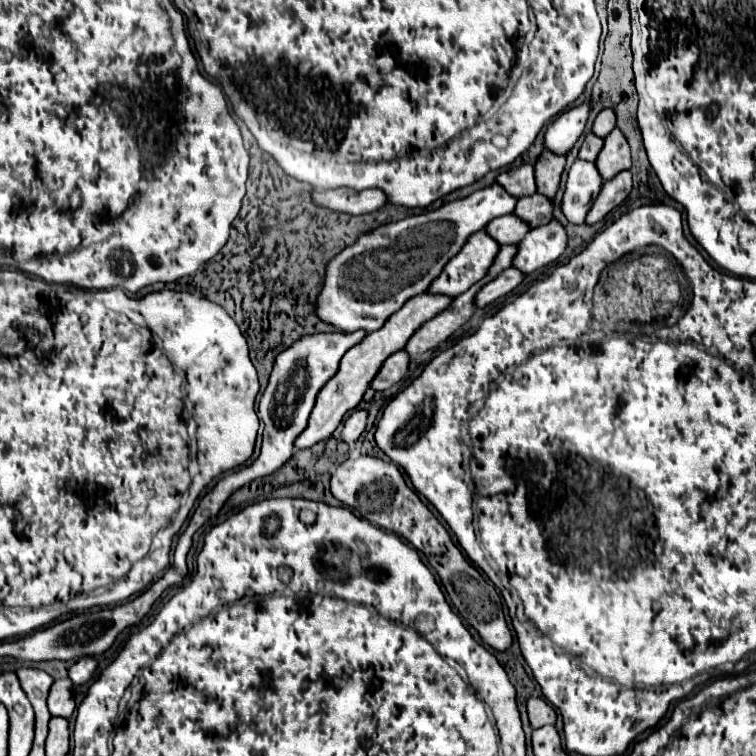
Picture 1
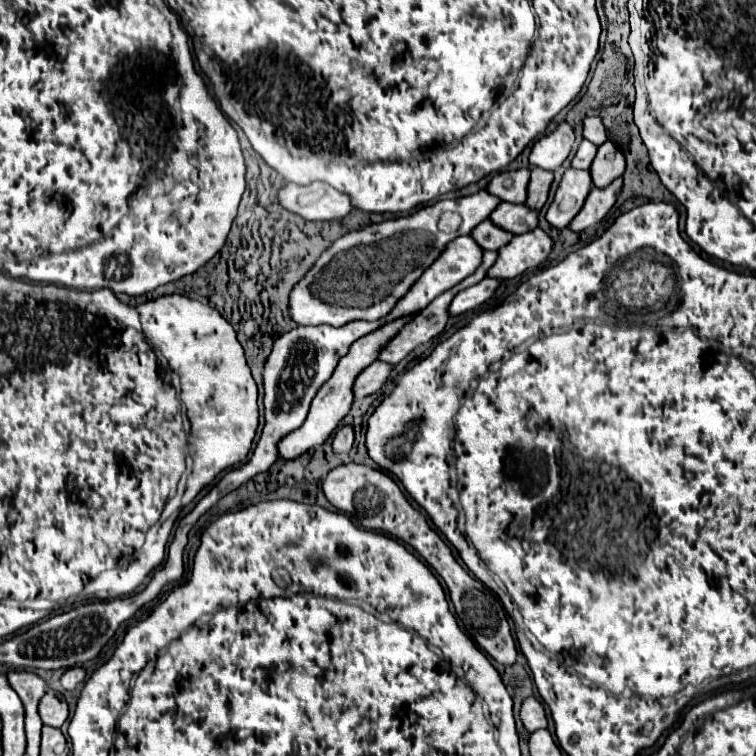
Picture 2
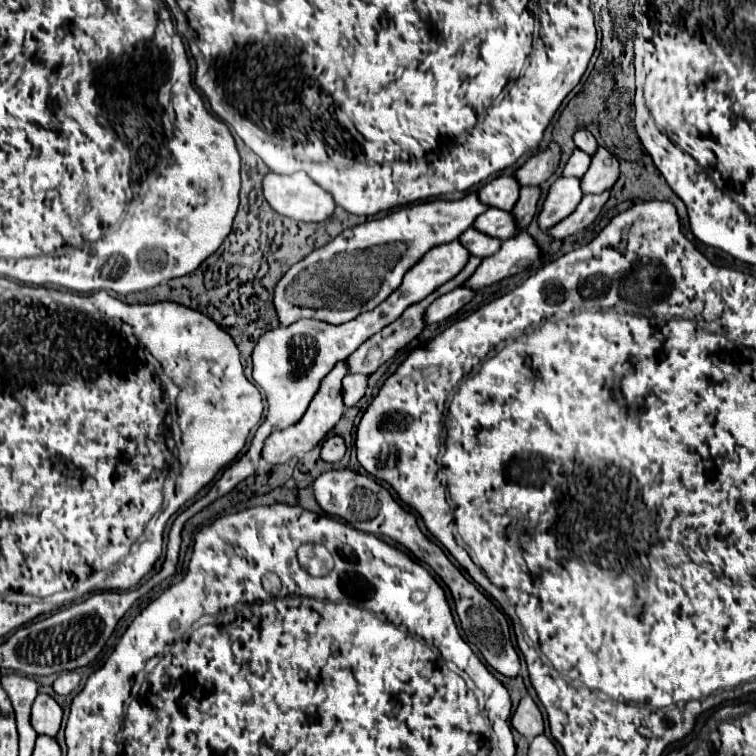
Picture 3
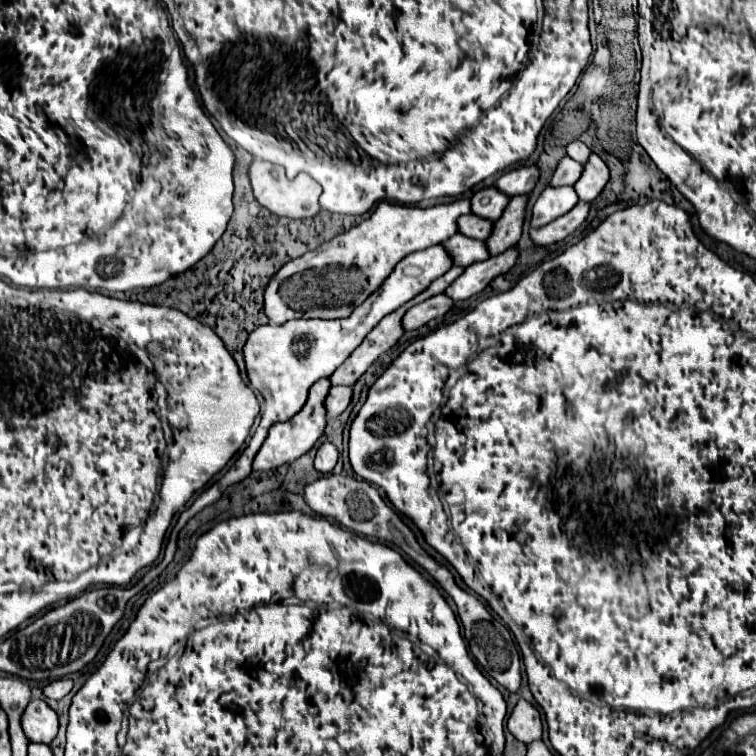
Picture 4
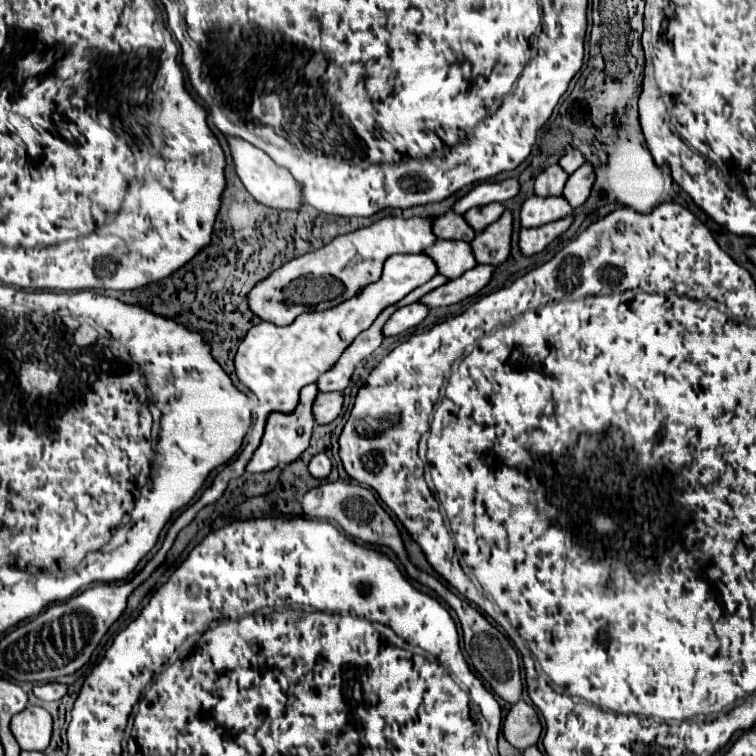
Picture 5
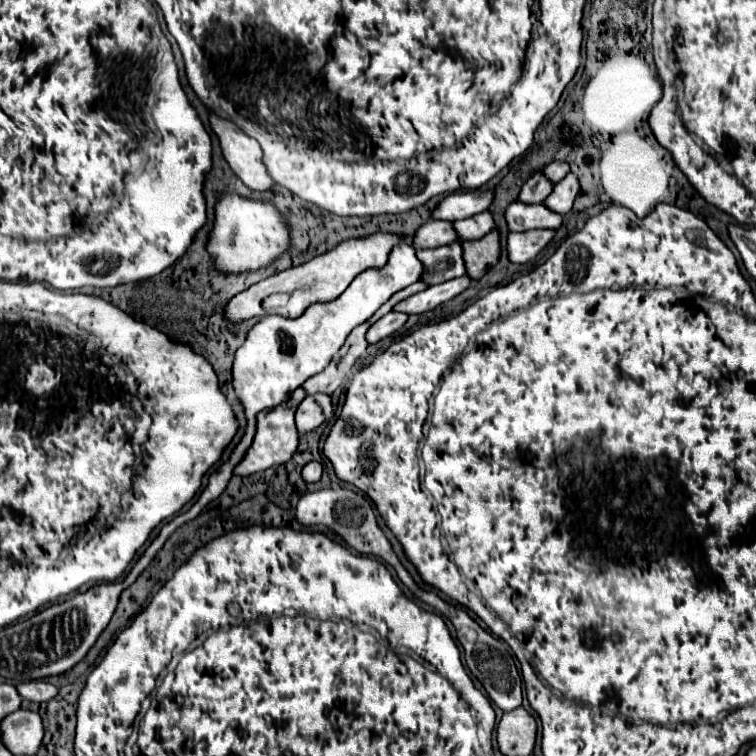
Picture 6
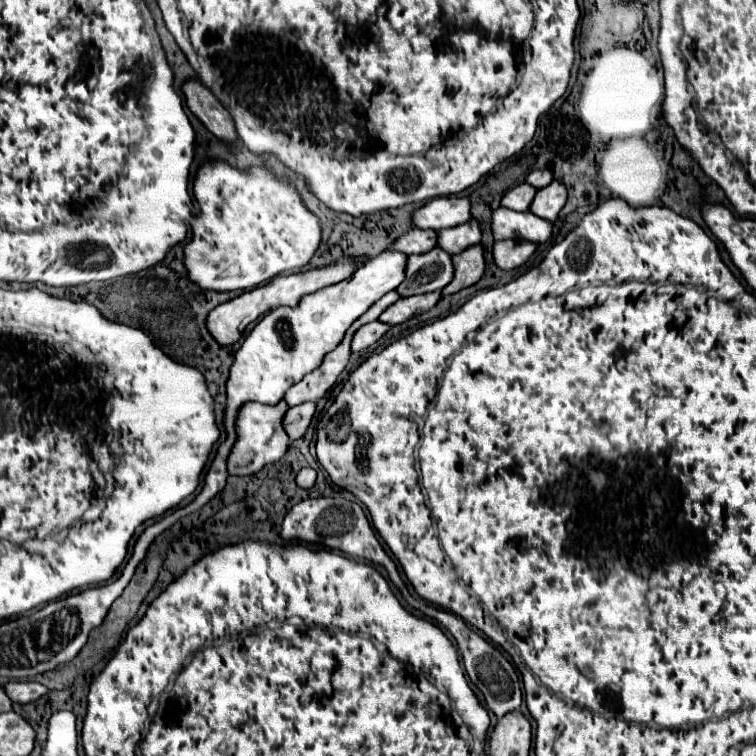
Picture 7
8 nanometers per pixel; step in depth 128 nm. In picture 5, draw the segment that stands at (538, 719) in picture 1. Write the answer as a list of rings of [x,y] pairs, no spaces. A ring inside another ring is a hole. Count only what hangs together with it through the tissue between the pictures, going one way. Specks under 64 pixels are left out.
[[[524,700],[514,704],[504,722],[502,722],[502,734],[504,738],[518,750],[526,750],[528,746],[534,746],[540,738],[540,720],[532,706],[528,706]]]

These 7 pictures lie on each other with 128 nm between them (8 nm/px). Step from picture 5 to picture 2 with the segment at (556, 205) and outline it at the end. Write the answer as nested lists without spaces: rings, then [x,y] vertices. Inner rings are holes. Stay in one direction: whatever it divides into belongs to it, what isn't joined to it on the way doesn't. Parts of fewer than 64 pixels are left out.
[[[568,168],[560,180],[554,202],[546,212],[546,220],[554,228],[566,228],[572,222],[572,218],[580,212],[590,188],[592,188],[592,178],[588,170]]]

